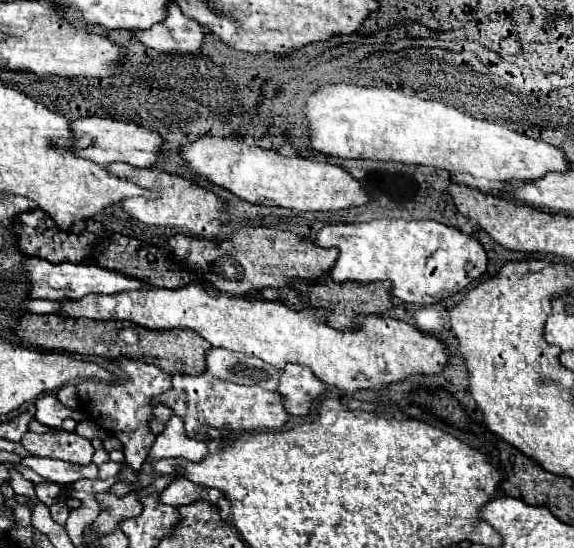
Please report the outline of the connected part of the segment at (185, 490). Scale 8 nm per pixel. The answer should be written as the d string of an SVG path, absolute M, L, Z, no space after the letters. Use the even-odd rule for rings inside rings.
M185 478L181 480L173 480L161 494L159 494L159 500L161 504L169 504L169 506L185 506L185 504L191 504L195 500L201 500L201 494L203 494L203 486L199 484L193 484Z

